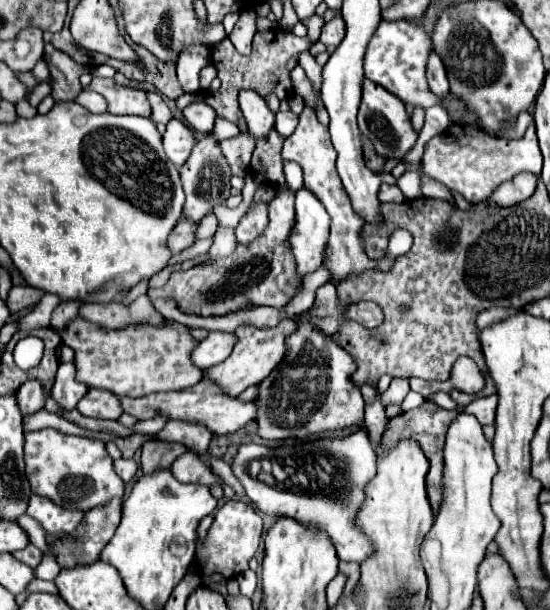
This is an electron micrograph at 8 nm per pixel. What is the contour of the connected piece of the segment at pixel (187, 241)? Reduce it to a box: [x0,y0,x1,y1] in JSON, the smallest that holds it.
[167,218,195,254]

